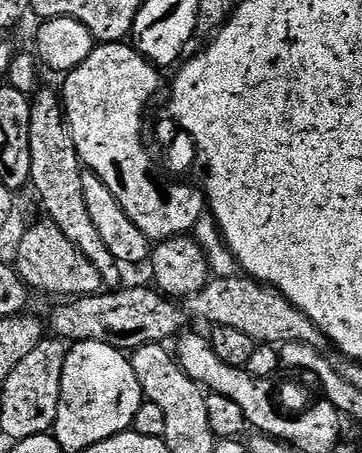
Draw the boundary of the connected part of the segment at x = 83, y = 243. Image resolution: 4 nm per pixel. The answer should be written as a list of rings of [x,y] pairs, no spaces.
[[[37,89],[31,99],[30,108],[30,176],[31,189],[36,189],[40,202],[44,205],[47,221],[53,222],[98,268],[101,283],[108,288],[120,288],[125,285],[124,274],[120,262],[110,256],[106,244],[102,244],[102,236],[98,236],[98,228],[94,228],[94,220],[90,220],[90,212],[86,208],[86,195],[82,192],[82,176],[86,172],[78,152],[74,148],[74,140],[68,131],[68,120],[64,116],[64,103],[61,95],[52,90]]]

